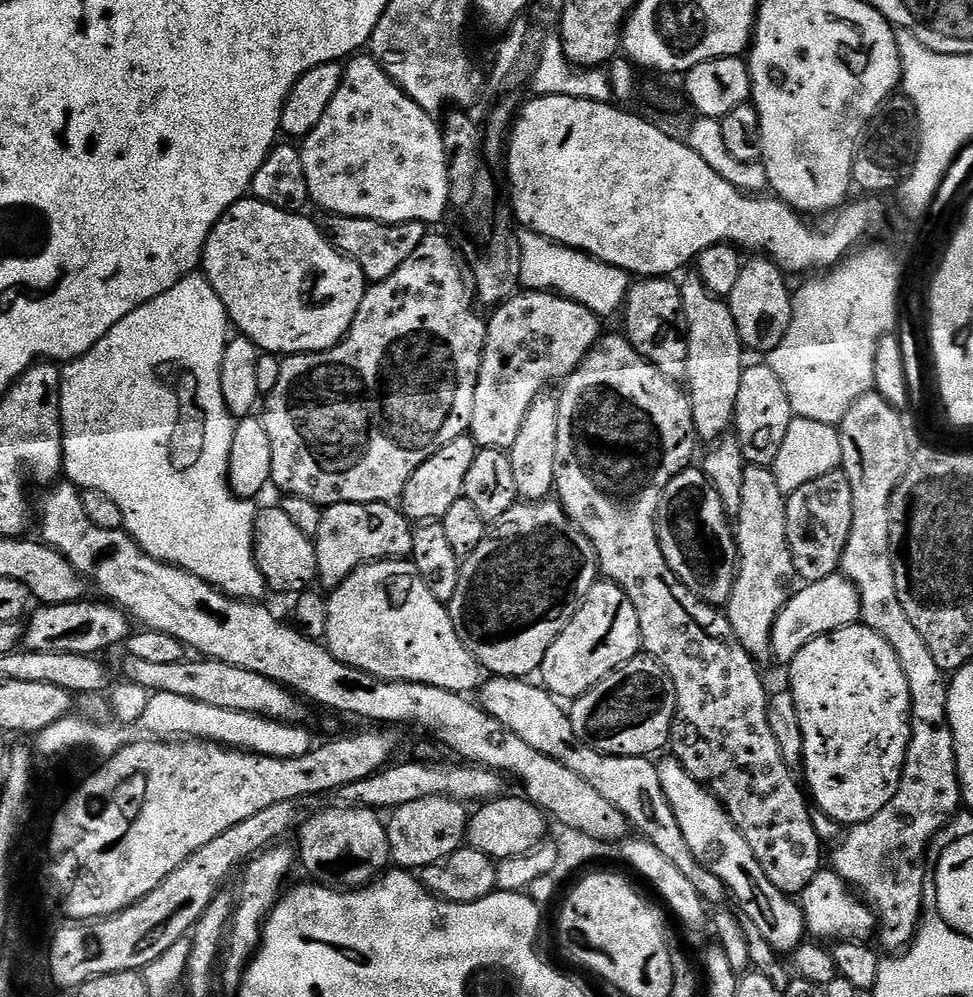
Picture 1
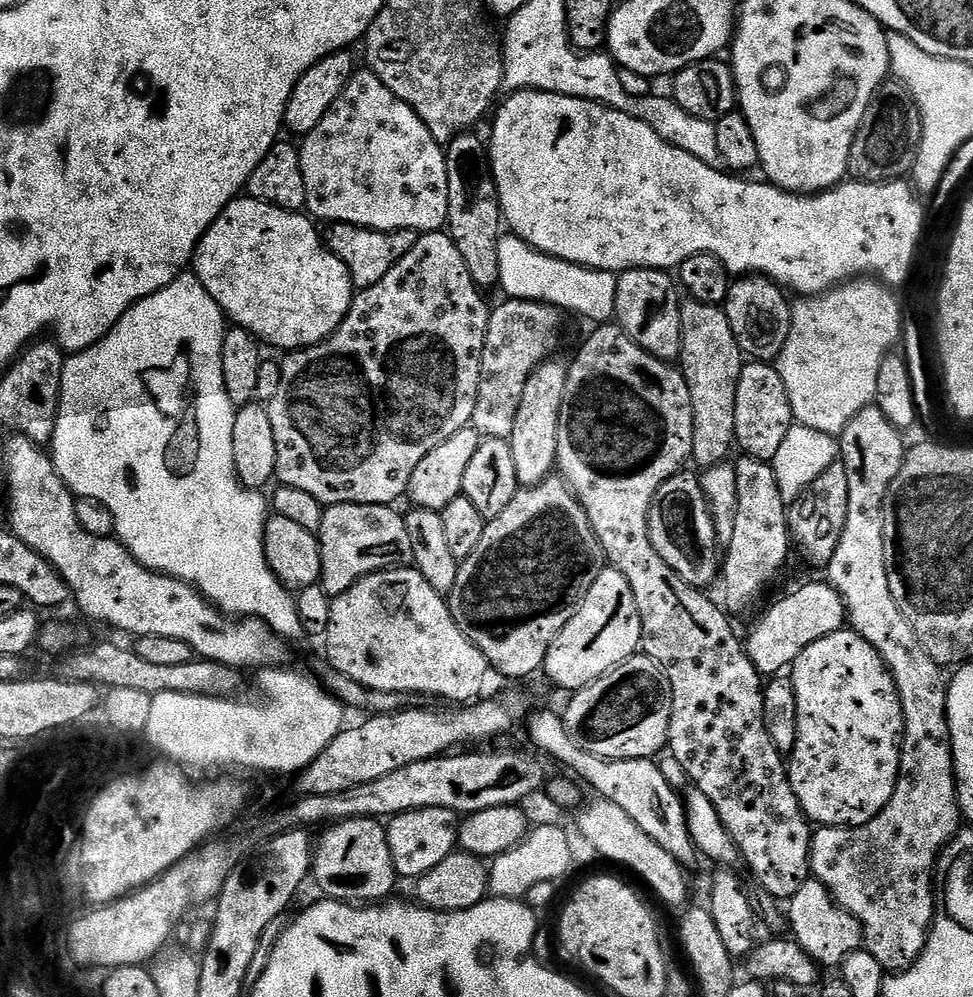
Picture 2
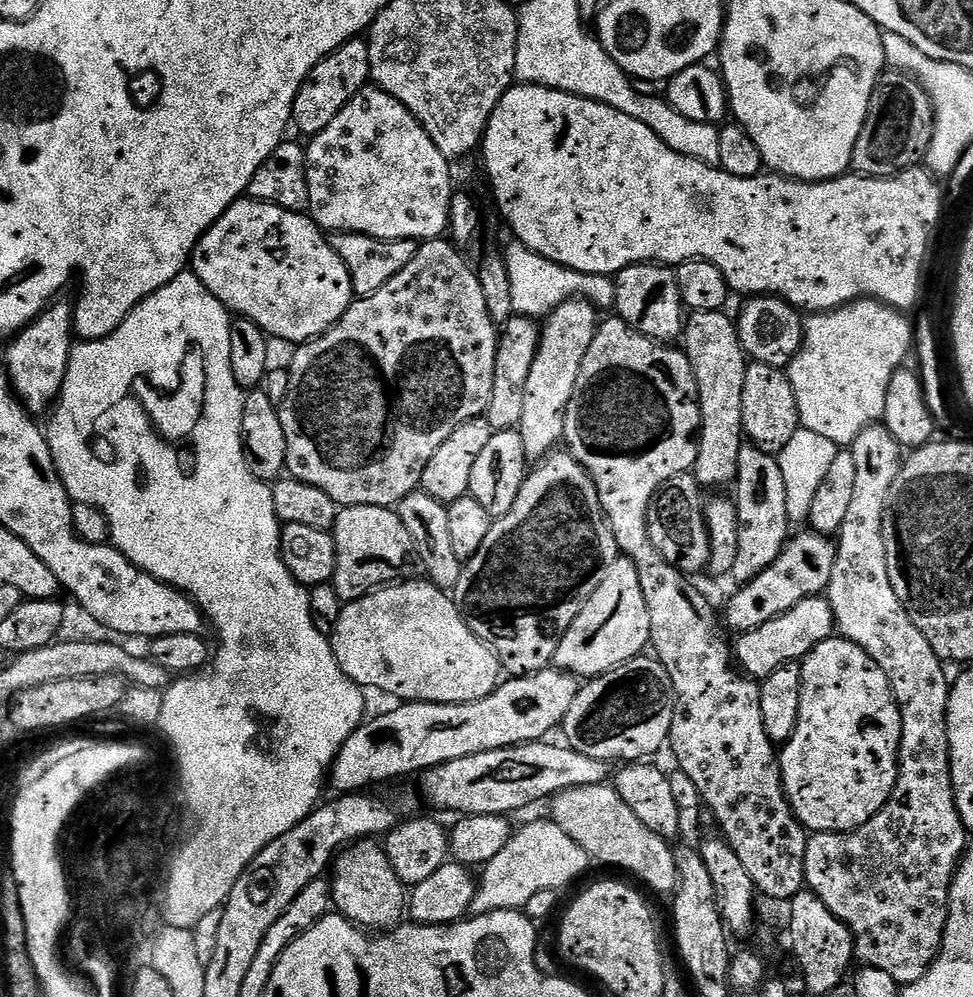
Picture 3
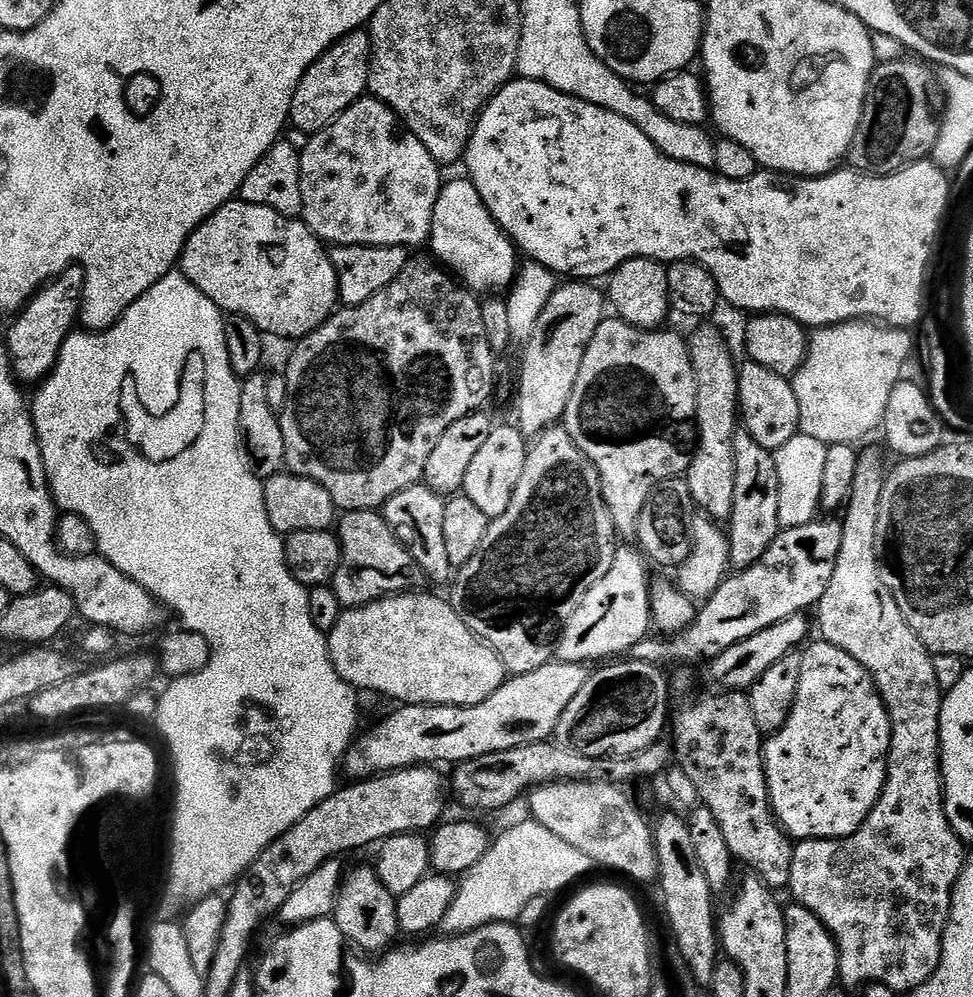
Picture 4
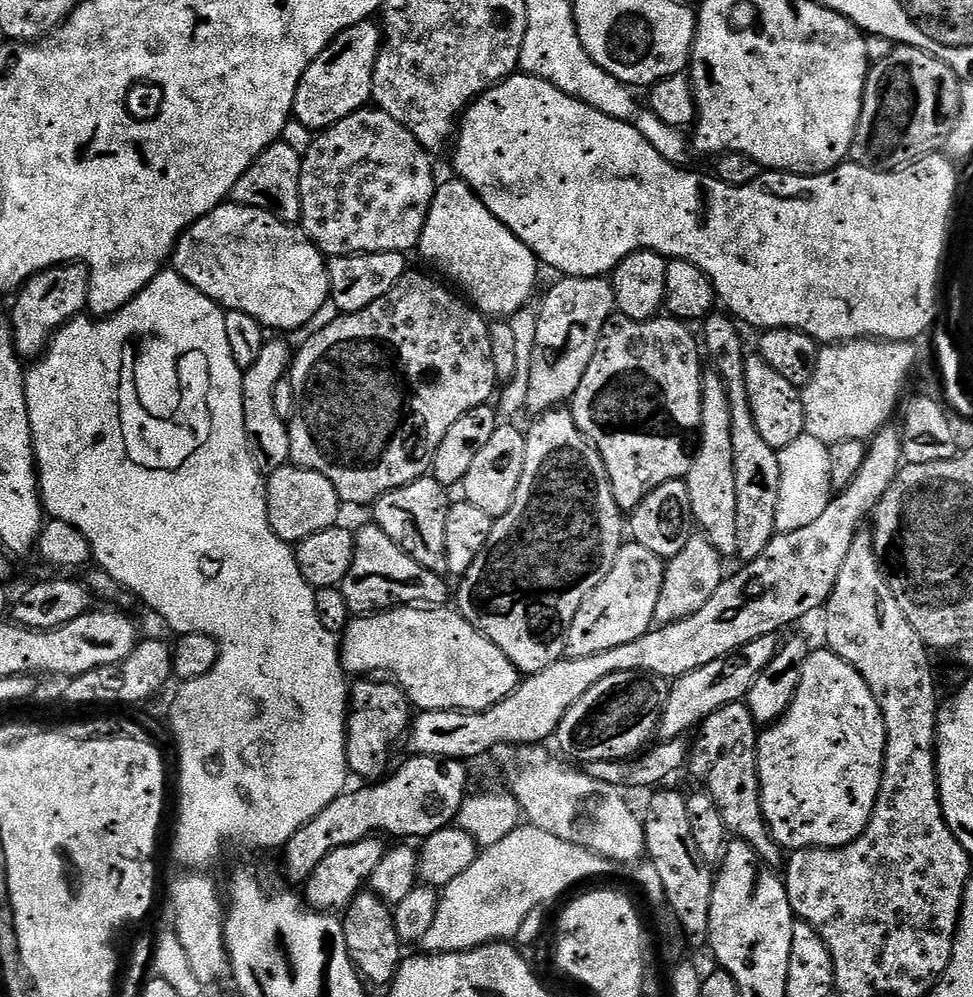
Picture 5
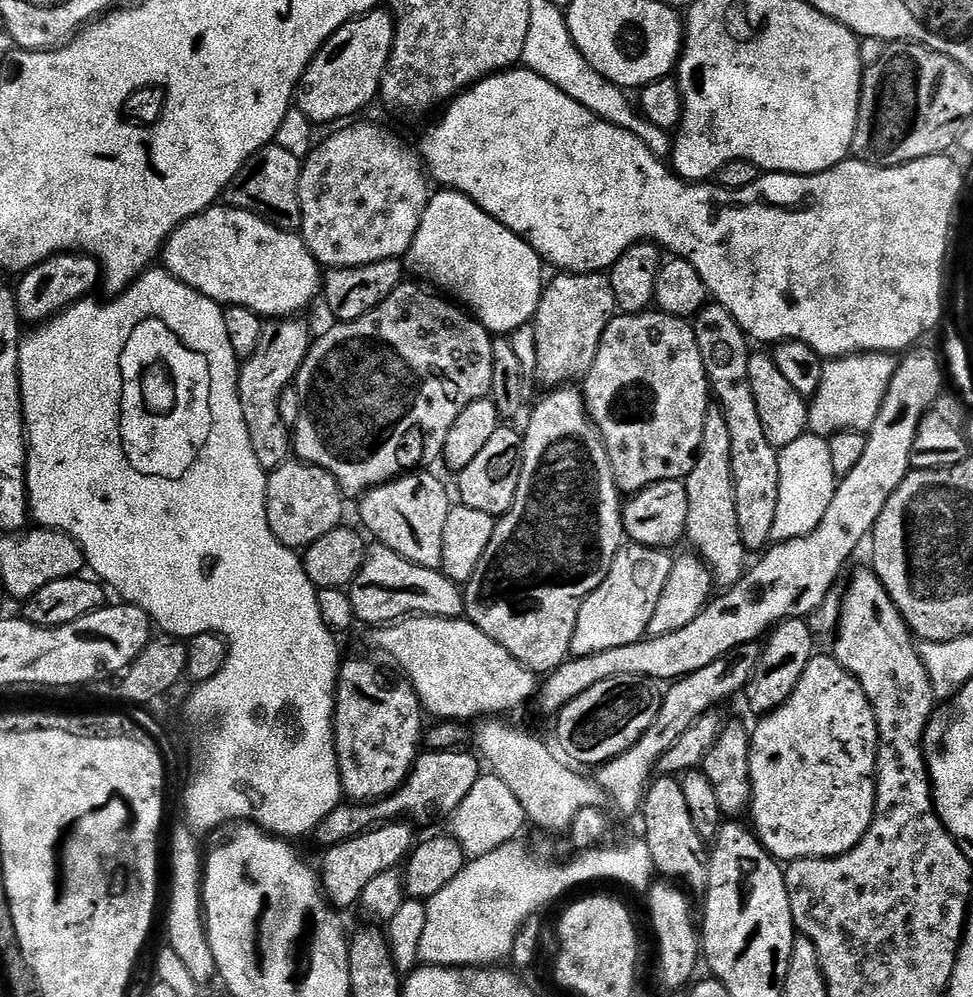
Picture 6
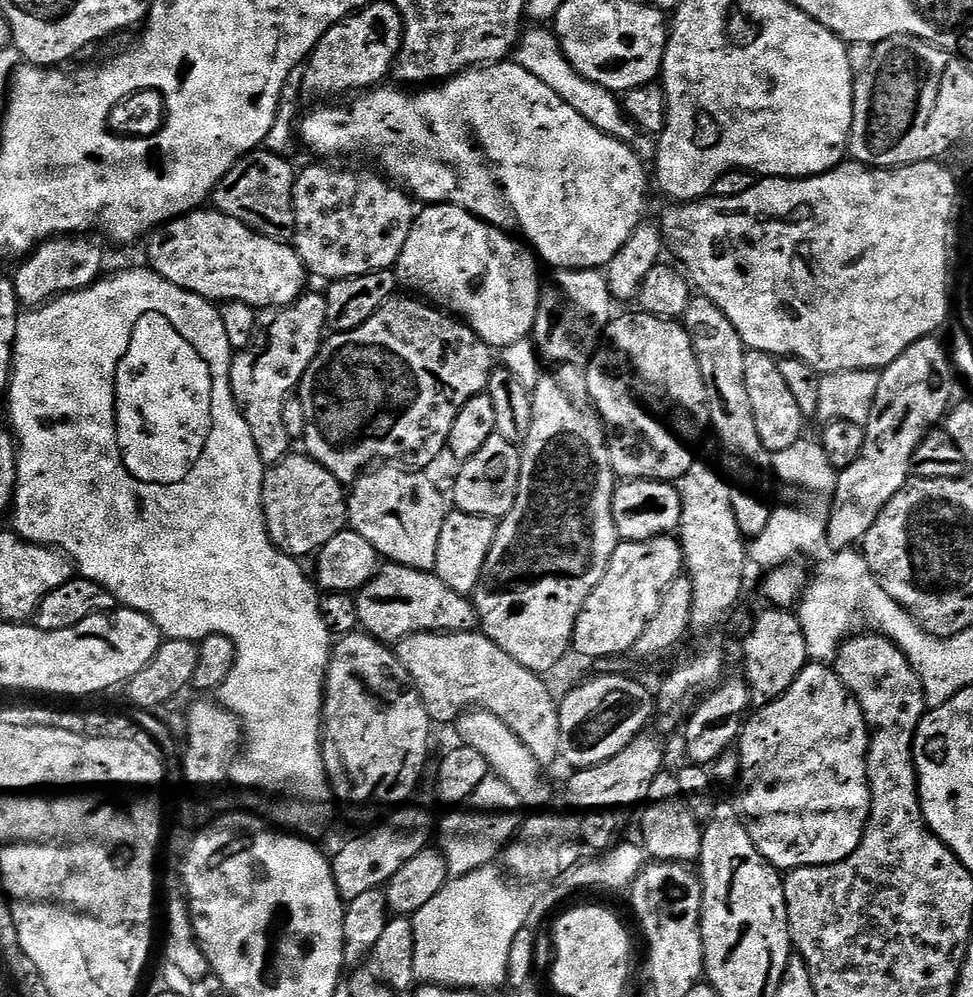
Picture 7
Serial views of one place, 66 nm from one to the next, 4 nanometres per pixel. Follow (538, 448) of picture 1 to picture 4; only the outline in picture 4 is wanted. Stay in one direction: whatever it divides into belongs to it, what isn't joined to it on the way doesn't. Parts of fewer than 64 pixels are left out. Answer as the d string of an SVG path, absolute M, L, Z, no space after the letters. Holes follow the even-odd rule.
M592 282L561 283L546 302L546 310L538 314L538 322L523 345L515 423L526 438L541 436L563 421L570 394L574 394L574 382L578 382L578 370L582 370L582 358L586 358L586 346L590 346L594 330L606 318L606 296L596 287Z

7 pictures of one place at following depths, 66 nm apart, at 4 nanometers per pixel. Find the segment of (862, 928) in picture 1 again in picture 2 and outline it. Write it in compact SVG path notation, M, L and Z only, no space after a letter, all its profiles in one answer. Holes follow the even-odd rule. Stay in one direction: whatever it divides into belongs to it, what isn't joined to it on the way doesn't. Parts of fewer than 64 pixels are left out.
M809 878L787 901L788 920L792 923L791 935L814 958L821 969L839 969L840 963L849 956L851 952L861 951L864 942L864 931L858 922L844 908L836 904L836 899L826 890L826 886L820 880Z

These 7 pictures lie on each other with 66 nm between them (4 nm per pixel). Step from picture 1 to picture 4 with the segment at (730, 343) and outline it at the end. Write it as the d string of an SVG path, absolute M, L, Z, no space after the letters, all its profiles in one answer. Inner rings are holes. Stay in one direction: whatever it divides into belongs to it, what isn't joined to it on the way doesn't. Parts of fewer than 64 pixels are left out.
M704 322L700 329L688 340L690 358L694 366L694 378L696 379L696 435L698 437L694 451L691 455L692 464L689 466L686 479L690 486L690 494L697 509L703 515L712 517L717 522L731 521L734 510L734 478L736 467L734 466L734 438L738 431L740 420L740 399L738 398L738 360L732 357L724 336L716 328L711 328L711 323Z

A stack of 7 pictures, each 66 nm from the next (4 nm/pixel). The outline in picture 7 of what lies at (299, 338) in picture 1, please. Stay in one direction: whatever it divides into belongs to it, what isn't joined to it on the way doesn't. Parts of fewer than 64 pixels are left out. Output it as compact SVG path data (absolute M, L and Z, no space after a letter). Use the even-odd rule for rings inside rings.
M204 211L187 212L147 237L152 271L204 300L237 300L257 310L279 310L304 295L310 273L291 243L264 236L225 212Z

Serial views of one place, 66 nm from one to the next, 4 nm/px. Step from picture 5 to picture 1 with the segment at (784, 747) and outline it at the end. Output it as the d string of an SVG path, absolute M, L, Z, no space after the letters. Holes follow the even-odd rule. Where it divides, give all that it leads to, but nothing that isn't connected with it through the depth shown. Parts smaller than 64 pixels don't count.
M857 622L802 646L792 659L790 671L790 691L798 706L798 722L802 722L804 739L803 783L811 803L841 826L861 824L874 818L898 790L912 737L910 682L906 682L898 654L882 634Z

